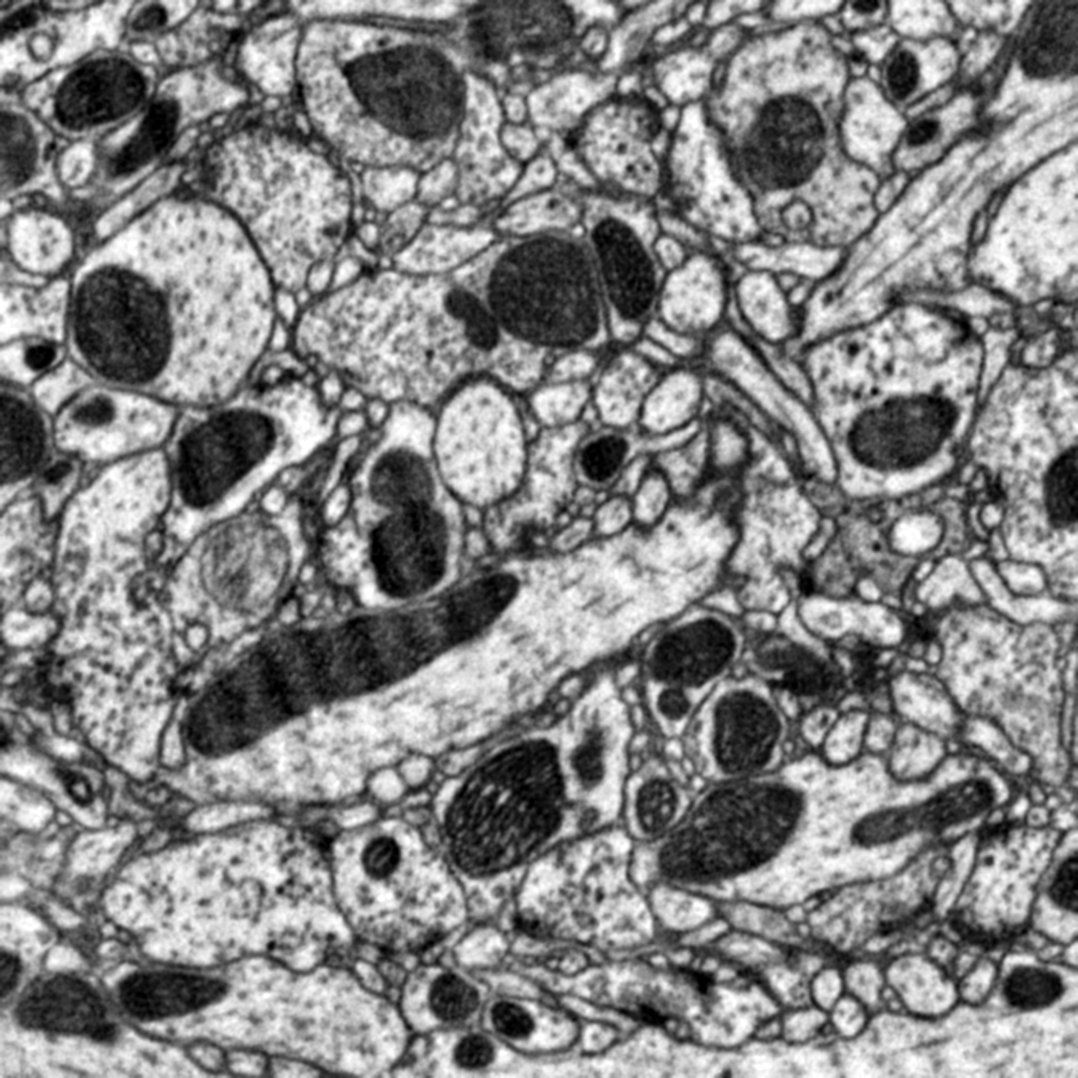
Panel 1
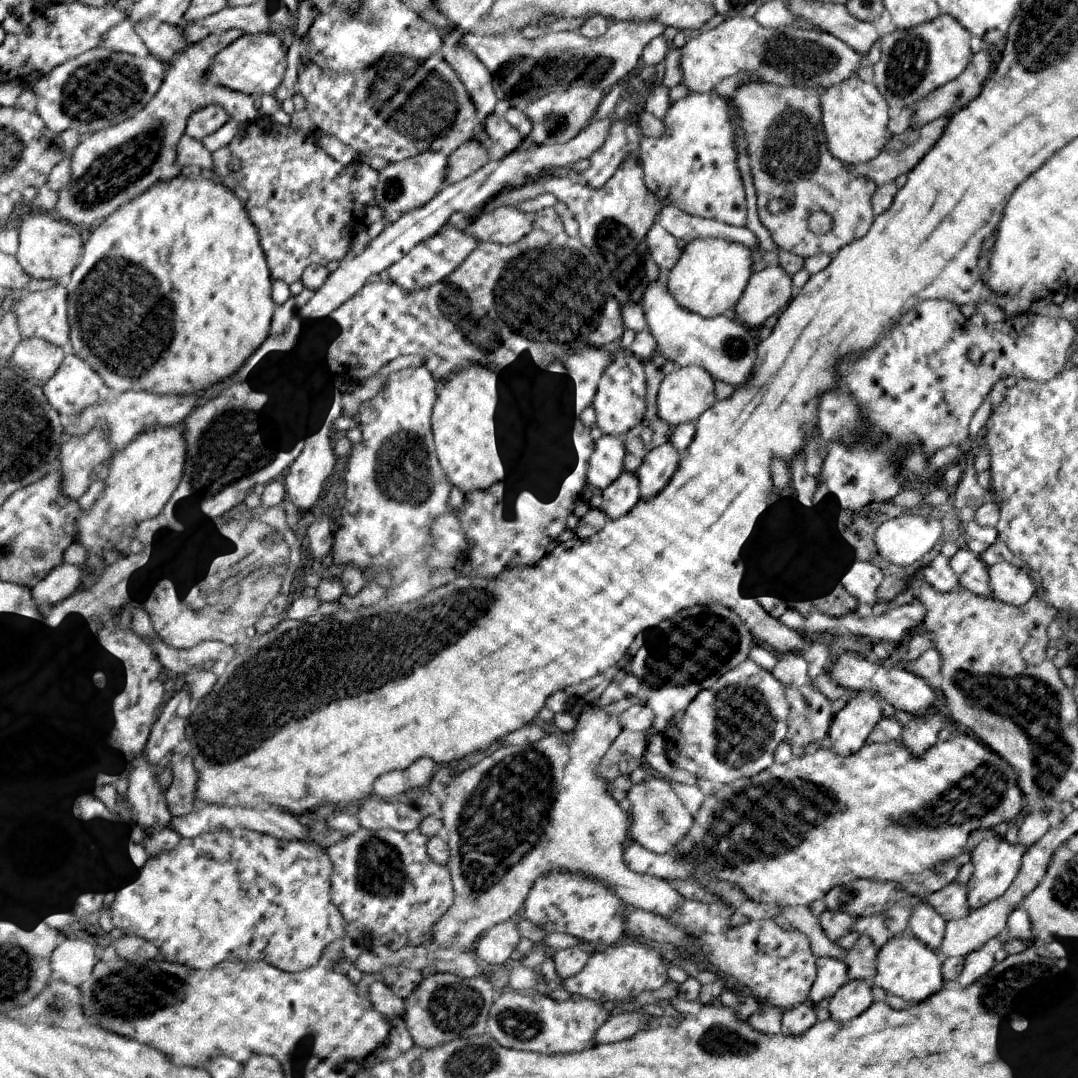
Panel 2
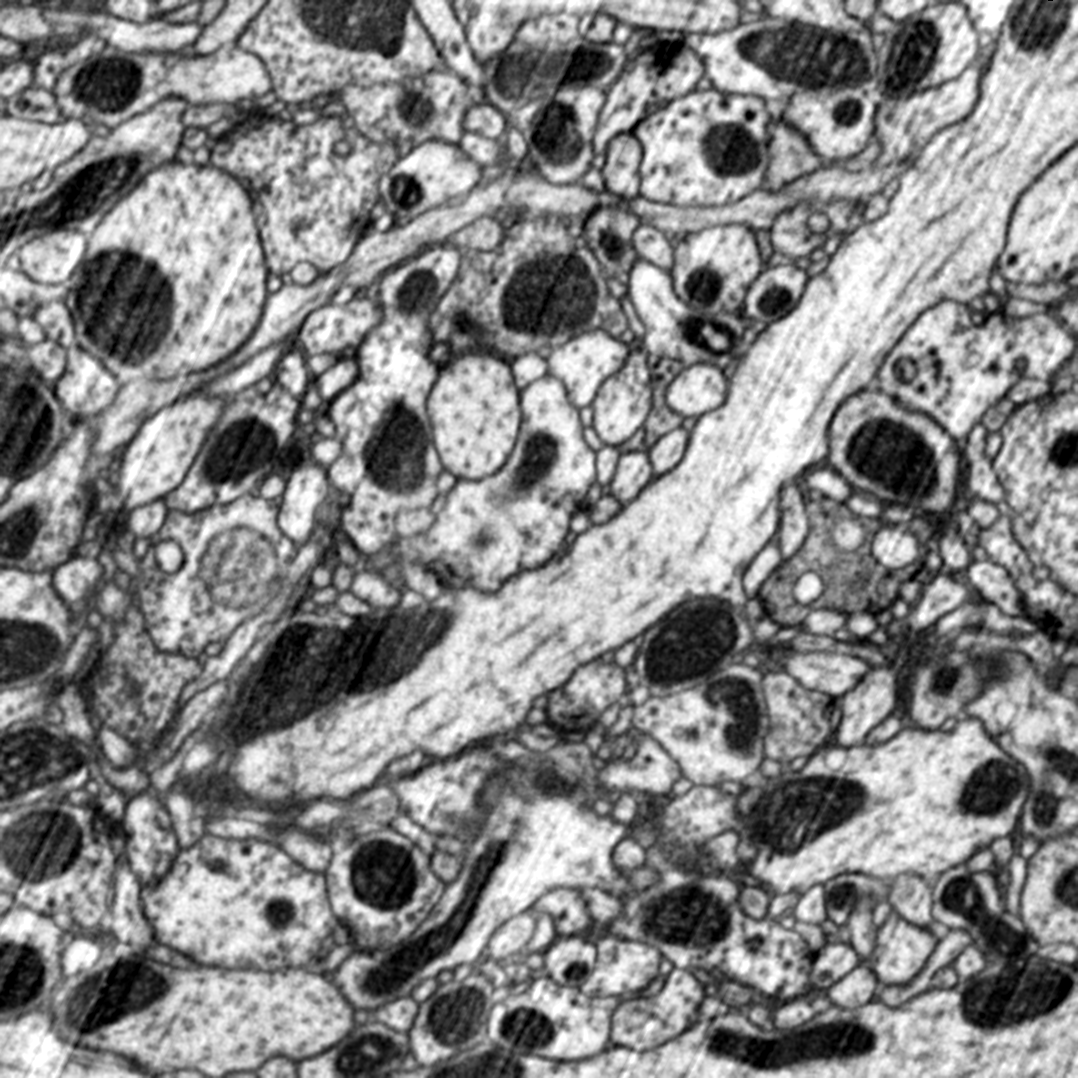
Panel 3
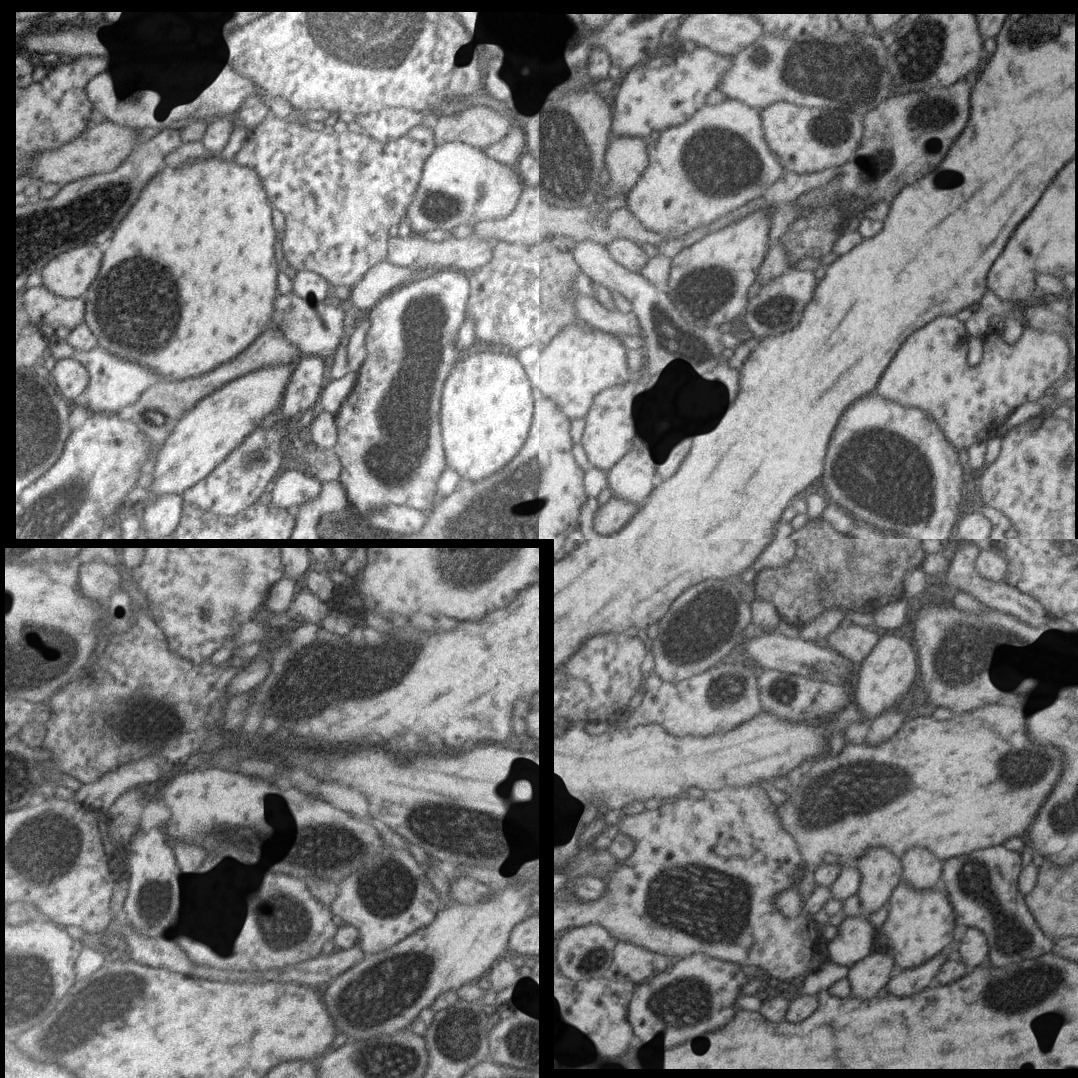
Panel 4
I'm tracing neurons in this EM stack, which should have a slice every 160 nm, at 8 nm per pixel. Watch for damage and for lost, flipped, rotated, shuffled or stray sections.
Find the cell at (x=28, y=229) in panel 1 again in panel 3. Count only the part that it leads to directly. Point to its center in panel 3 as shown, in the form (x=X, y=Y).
(x=50, y=259)

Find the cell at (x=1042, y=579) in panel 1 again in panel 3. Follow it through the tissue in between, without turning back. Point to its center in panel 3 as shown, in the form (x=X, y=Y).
(x=989, y=580)

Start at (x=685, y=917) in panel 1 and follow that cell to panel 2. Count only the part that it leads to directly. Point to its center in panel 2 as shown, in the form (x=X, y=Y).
(x=529, y=811)

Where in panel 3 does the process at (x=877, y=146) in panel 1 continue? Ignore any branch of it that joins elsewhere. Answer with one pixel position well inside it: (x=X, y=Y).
(x=838, y=124)

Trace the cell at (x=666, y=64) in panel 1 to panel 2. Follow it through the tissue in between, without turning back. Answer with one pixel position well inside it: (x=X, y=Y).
(x=740, y=52)

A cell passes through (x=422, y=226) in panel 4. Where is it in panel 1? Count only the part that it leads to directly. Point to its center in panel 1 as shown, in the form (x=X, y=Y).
(x=385, y=190)

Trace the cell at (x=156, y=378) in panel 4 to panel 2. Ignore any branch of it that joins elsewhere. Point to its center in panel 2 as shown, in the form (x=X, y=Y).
(x=75, y=386)

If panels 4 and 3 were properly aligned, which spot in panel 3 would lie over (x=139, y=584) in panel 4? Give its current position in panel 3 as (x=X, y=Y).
(x=135, y=576)

